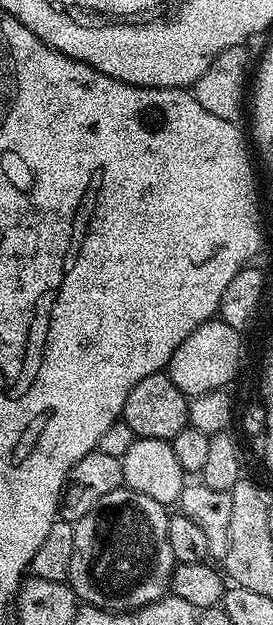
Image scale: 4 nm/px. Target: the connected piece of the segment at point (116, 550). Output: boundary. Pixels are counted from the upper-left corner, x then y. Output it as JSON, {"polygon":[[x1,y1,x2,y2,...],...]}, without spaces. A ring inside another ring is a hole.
{"polygon":[[125,490,119,499,120,503,97,507,74,525,76,548,68,583,81,604,139,609,160,602,170,591,174,560,168,544,169,512,165,504,137,491],[143,575,144,583,136,583]]}

